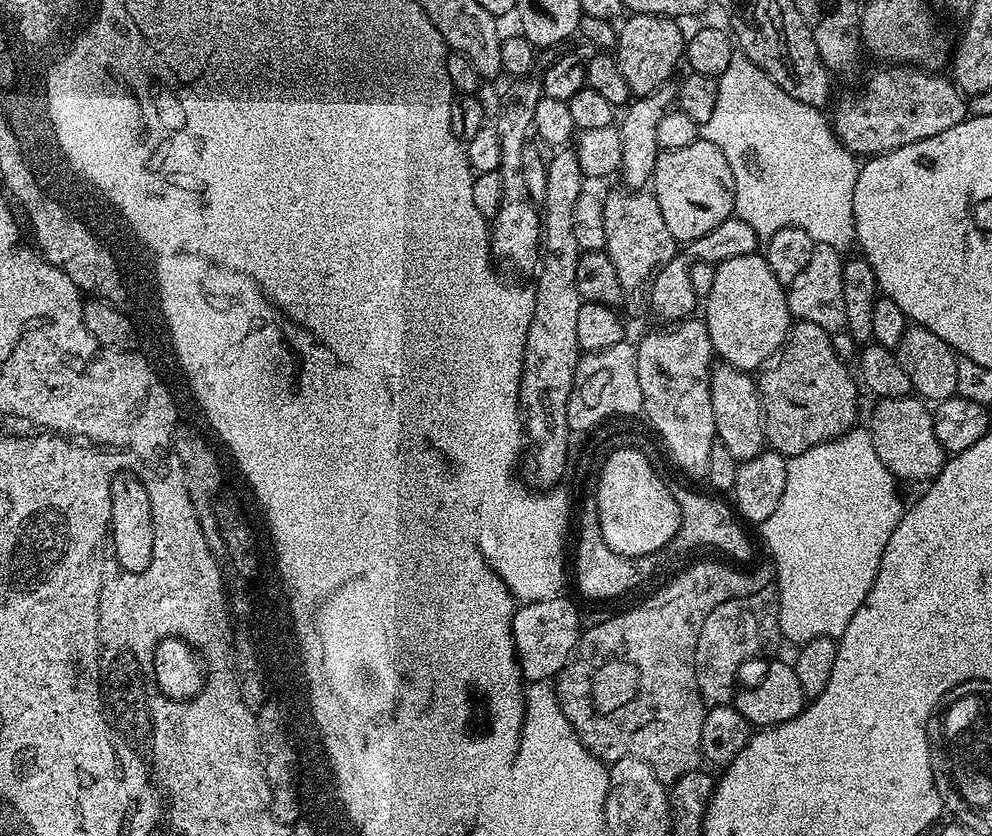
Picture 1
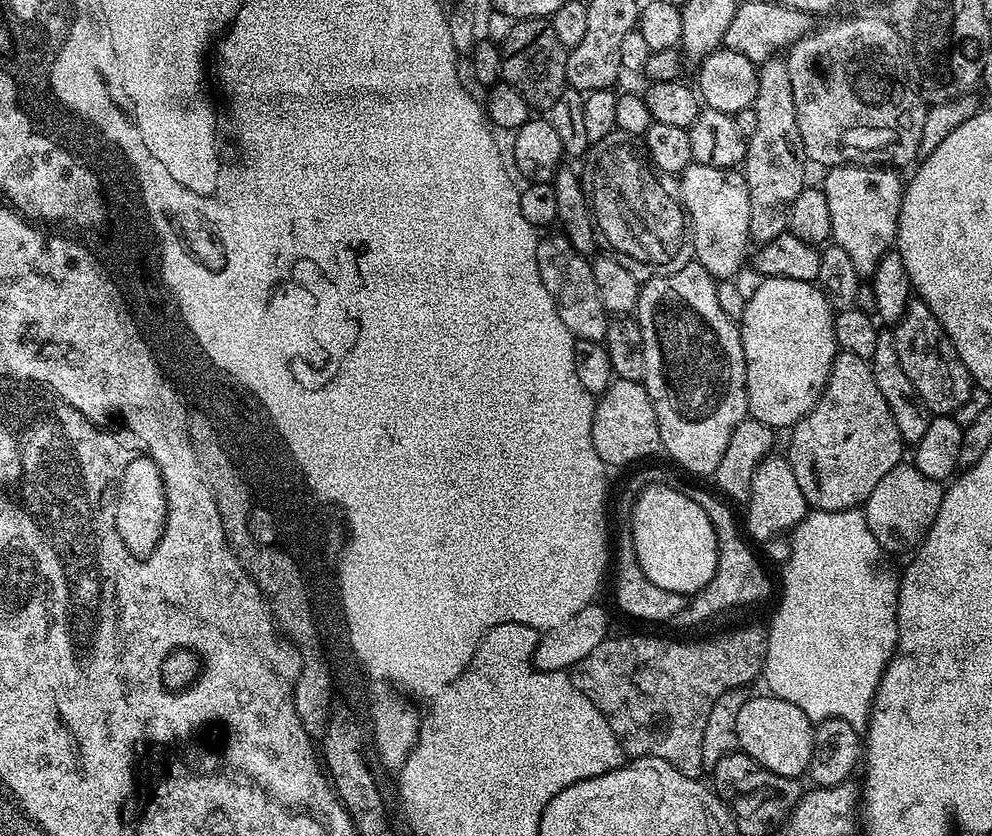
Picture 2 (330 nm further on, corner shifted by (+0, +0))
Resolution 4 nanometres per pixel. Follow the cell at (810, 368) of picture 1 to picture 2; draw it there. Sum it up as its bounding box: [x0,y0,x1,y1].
[786,350,905,512]

